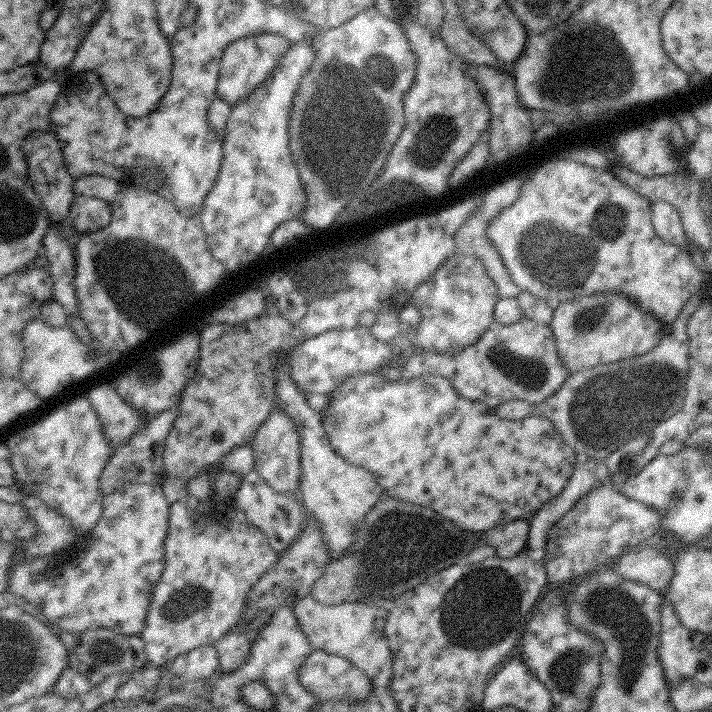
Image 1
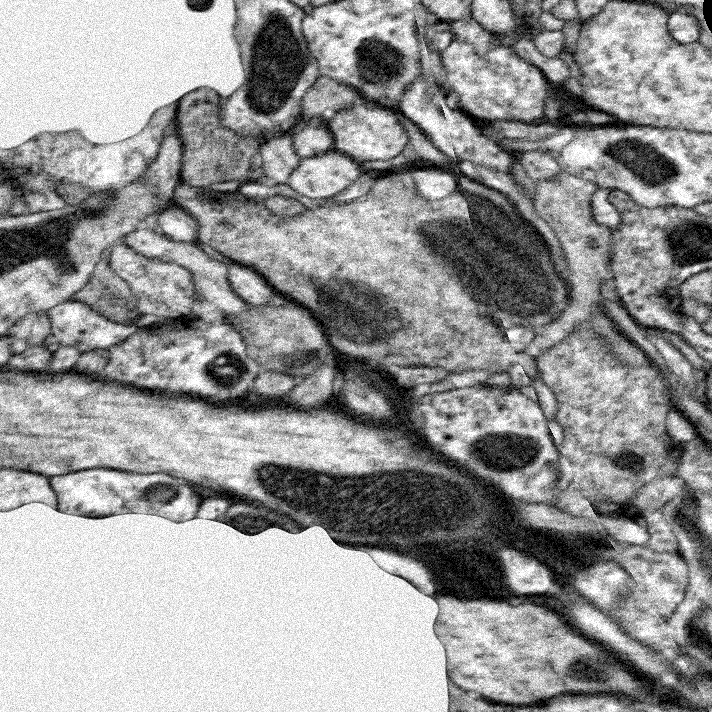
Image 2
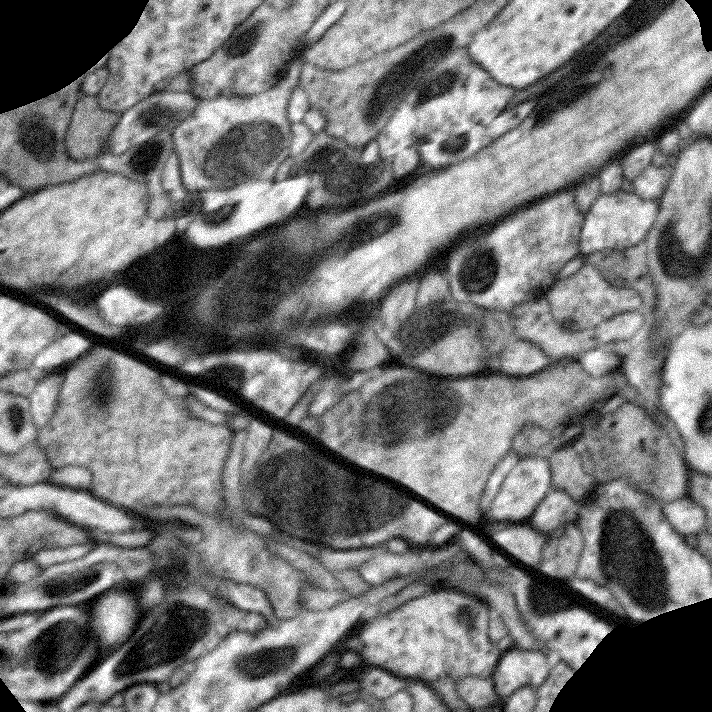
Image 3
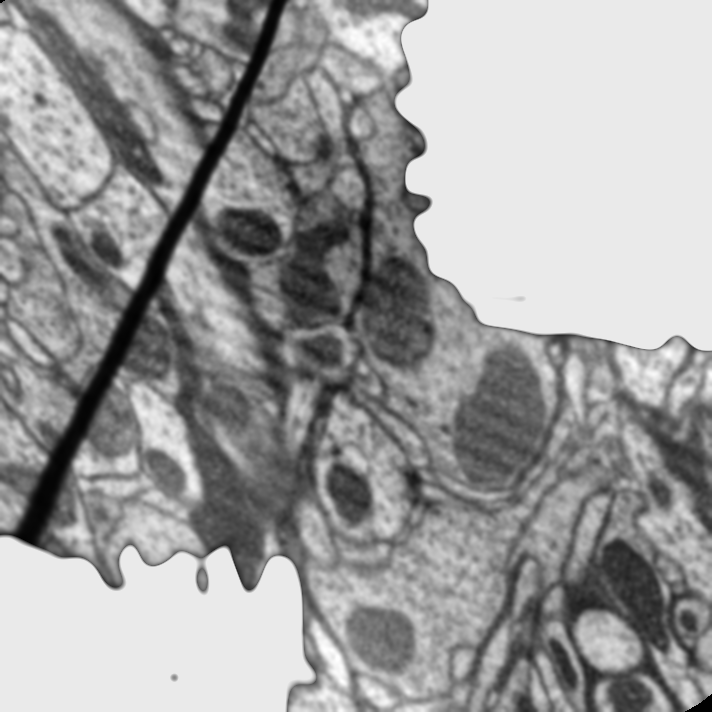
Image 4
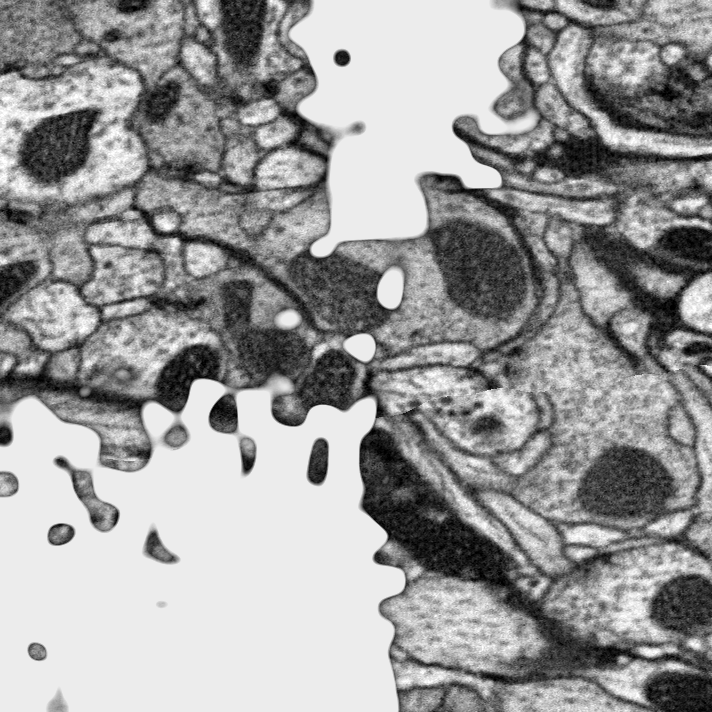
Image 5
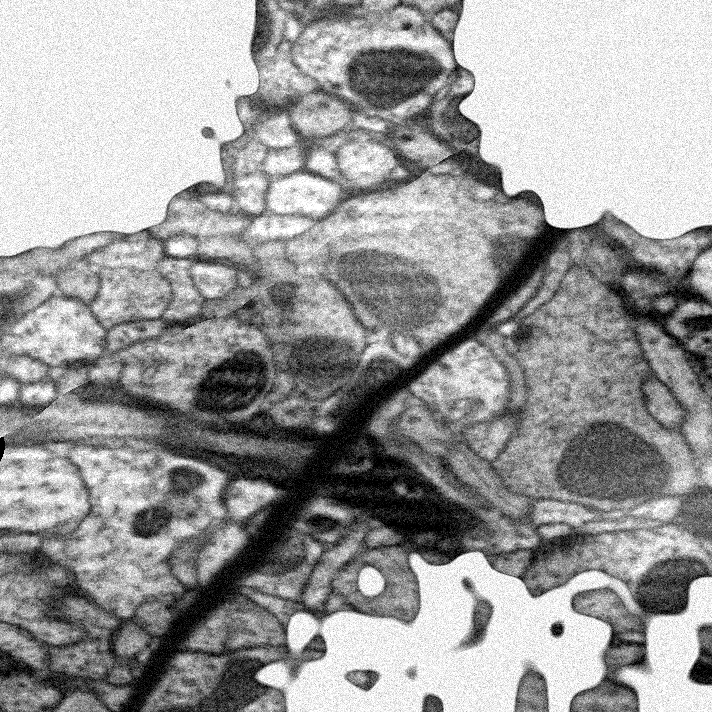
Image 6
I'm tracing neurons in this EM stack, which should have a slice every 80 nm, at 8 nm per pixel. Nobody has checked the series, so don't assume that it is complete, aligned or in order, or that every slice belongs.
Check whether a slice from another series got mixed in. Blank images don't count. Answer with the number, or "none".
1

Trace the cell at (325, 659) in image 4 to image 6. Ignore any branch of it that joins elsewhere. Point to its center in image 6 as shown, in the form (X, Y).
(549, 511)

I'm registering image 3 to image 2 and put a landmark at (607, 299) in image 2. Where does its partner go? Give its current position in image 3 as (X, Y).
(203, 530)

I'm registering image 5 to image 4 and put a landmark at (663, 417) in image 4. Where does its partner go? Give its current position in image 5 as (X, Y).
(565, 133)

